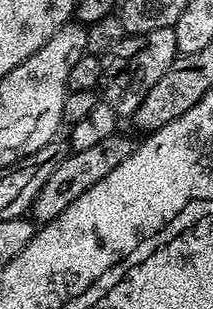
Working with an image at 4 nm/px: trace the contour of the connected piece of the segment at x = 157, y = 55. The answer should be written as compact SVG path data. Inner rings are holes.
M172 28L151 30L151 34L138 36L127 34L112 50L100 57L99 88L103 93L103 100L112 106L118 117L132 117L133 112L139 110L139 106L147 98L147 90L151 90L151 86L155 86L155 82L159 82L159 78L167 74L167 70L173 65L178 55Z

